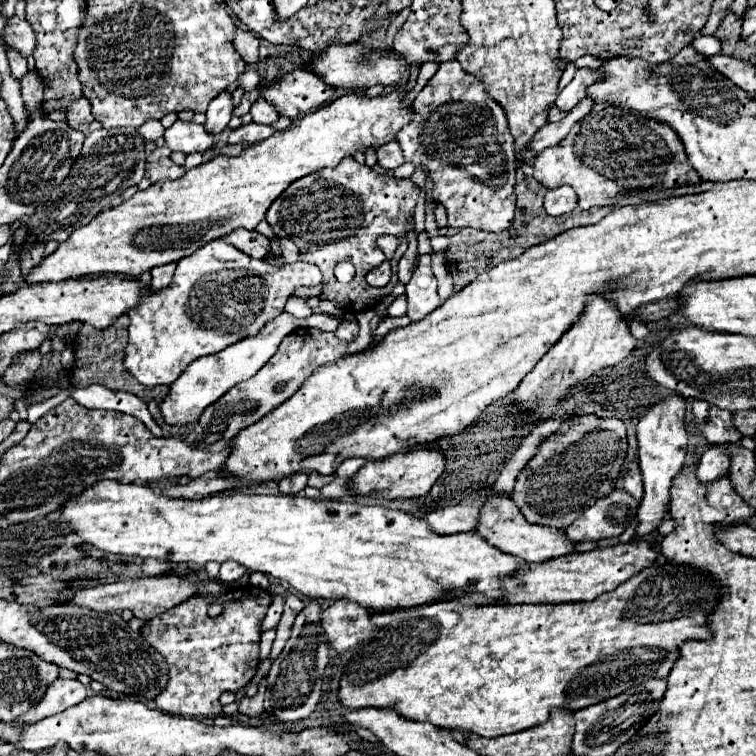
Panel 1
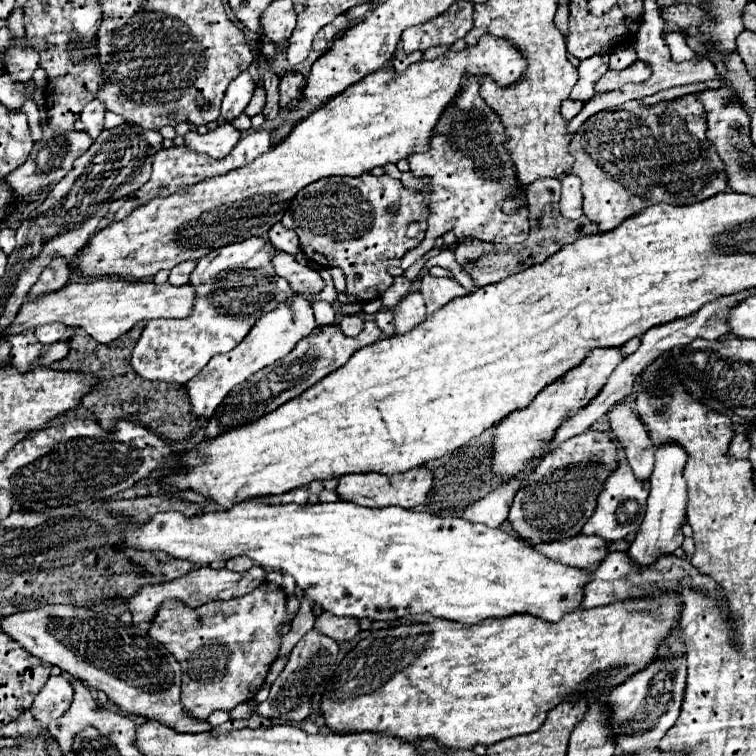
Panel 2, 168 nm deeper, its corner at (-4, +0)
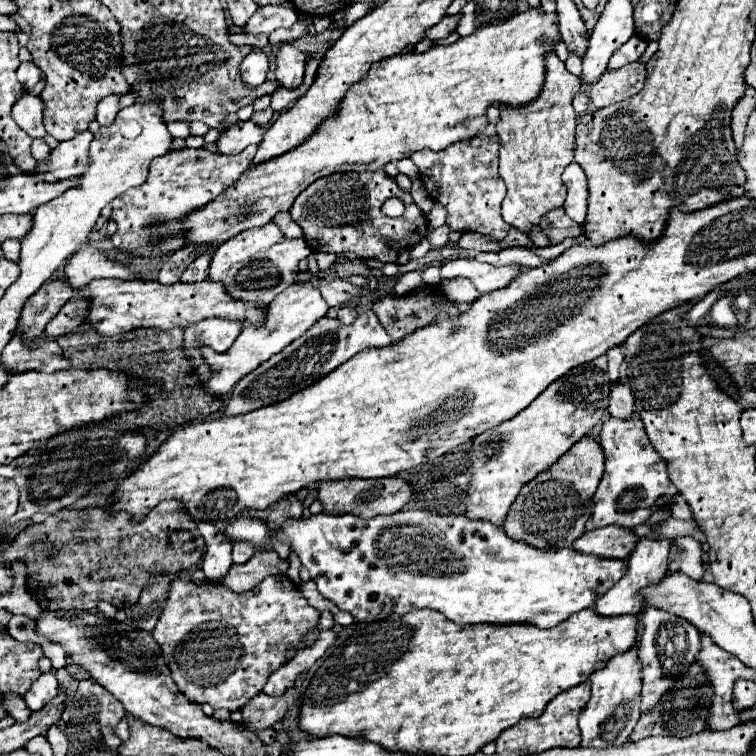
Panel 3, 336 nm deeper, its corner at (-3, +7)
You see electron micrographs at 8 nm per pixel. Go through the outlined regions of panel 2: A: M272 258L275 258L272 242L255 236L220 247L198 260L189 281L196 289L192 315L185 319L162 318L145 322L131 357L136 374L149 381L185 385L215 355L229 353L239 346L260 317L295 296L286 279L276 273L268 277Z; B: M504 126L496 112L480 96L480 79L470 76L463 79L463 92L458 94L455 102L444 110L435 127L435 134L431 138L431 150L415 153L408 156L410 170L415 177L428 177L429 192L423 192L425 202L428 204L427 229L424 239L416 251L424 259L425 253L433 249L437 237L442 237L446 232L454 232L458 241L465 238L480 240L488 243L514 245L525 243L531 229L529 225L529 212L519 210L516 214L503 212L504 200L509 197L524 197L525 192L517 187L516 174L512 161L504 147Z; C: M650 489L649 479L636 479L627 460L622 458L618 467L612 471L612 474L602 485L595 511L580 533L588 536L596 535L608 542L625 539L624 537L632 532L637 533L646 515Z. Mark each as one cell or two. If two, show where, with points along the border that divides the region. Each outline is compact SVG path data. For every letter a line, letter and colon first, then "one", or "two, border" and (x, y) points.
A: one
B: one
C: one

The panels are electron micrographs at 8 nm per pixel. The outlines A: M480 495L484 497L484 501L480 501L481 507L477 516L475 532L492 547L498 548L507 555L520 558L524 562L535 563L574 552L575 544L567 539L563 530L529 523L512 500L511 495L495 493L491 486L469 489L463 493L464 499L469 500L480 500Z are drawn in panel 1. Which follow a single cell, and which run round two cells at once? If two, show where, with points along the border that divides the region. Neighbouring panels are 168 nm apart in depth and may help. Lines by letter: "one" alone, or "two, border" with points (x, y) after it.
A: one

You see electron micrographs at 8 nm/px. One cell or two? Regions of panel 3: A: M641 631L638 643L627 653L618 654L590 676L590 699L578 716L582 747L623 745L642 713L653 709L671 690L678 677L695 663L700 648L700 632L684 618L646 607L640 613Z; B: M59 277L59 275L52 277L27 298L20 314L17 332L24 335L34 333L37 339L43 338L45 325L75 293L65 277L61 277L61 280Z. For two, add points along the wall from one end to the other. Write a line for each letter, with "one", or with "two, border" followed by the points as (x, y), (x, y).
A: two, border (637, 644), (637, 658), (641, 669), (639, 695), (639, 709), (641, 713)
B: one

